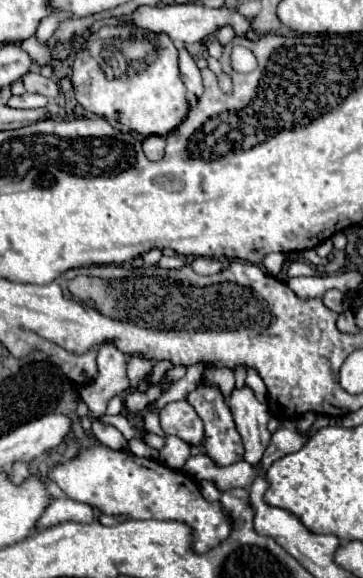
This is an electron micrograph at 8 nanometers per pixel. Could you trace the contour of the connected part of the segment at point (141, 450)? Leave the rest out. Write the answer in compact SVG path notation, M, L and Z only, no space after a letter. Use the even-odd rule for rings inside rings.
M132 439L132 441L128 441L128 447L130 447L130 451L132 451L134 455L138 455L138 457L158 459L158 451L152 449L152 447L148 447L142 439Z

